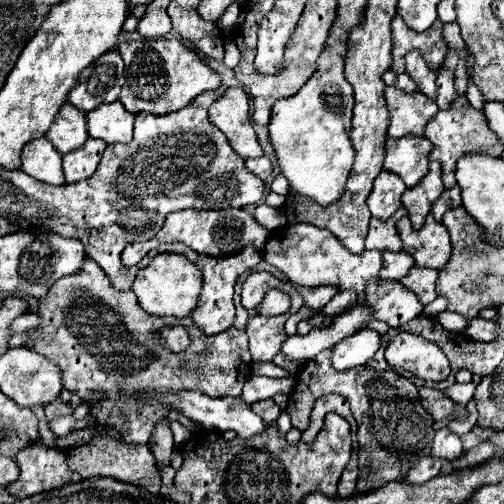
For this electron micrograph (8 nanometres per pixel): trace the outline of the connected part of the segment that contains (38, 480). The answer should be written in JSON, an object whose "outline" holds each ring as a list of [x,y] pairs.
{"outline":[[[41,442],[21,450],[15,456],[15,462],[21,474],[7,486],[7,490],[17,498],[27,498],[81,480],[77,472],[71,472],[67,468],[65,452],[51,450]]]}

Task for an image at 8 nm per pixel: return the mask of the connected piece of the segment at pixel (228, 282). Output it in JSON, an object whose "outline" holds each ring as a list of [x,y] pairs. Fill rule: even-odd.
{"outline":[[[248,245],[236,254],[222,258],[209,257],[205,254],[201,260],[195,260],[195,258],[197,254],[193,254],[191,262],[195,262],[203,272],[203,288],[195,310],[191,312],[191,318],[205,334],[217,334],[233,326],[235,322],[234,285],[242,273],[252,270],[260,263],[260,254],[253,245]]]}

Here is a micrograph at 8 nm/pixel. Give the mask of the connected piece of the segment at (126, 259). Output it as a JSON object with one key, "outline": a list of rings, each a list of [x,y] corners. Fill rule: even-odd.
{"outline":[[[145,240],[145,242],[133,242],[133,244],[127,244],[121,258],[123,258],[123,264],[125,266],[135,266],[147,252],[151,250],[151,240]]]}

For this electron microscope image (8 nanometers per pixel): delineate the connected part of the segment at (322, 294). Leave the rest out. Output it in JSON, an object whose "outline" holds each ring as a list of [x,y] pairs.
{"outline":[[[296,286],[297,292],[303,296],[305,306],[319,312],[337,292],[333,292],[333,288],[307,288]]]}

